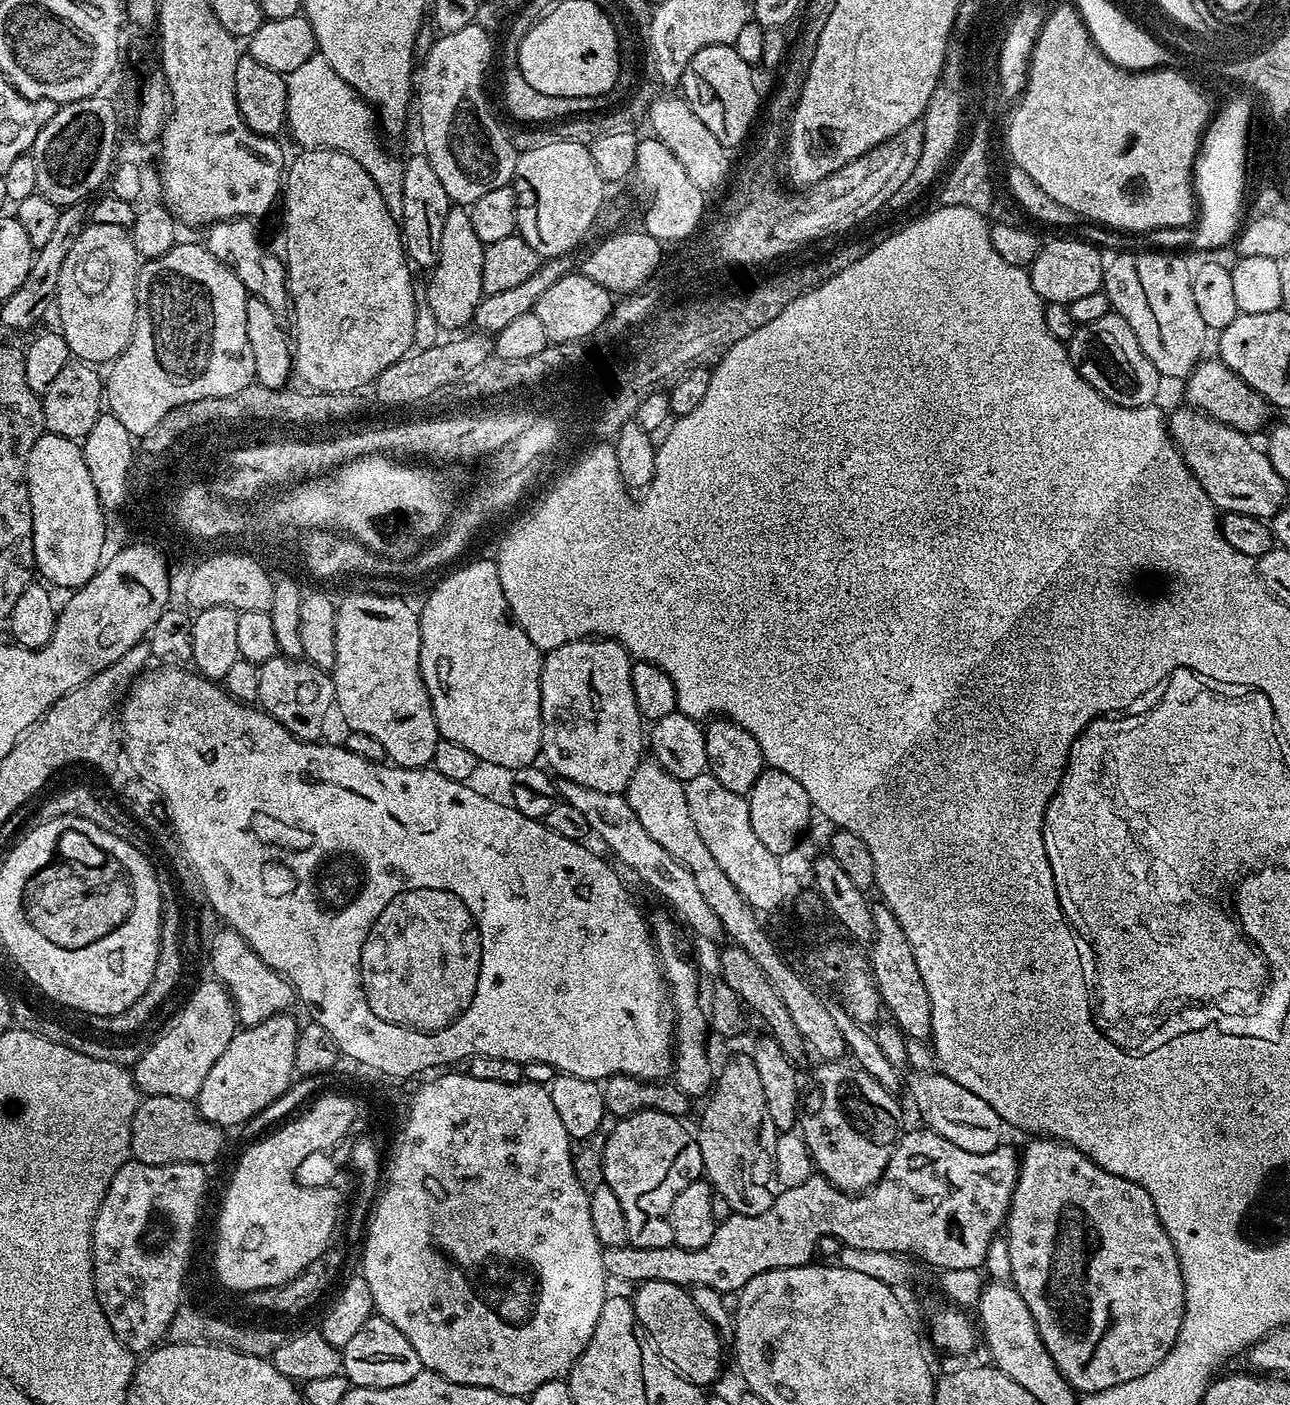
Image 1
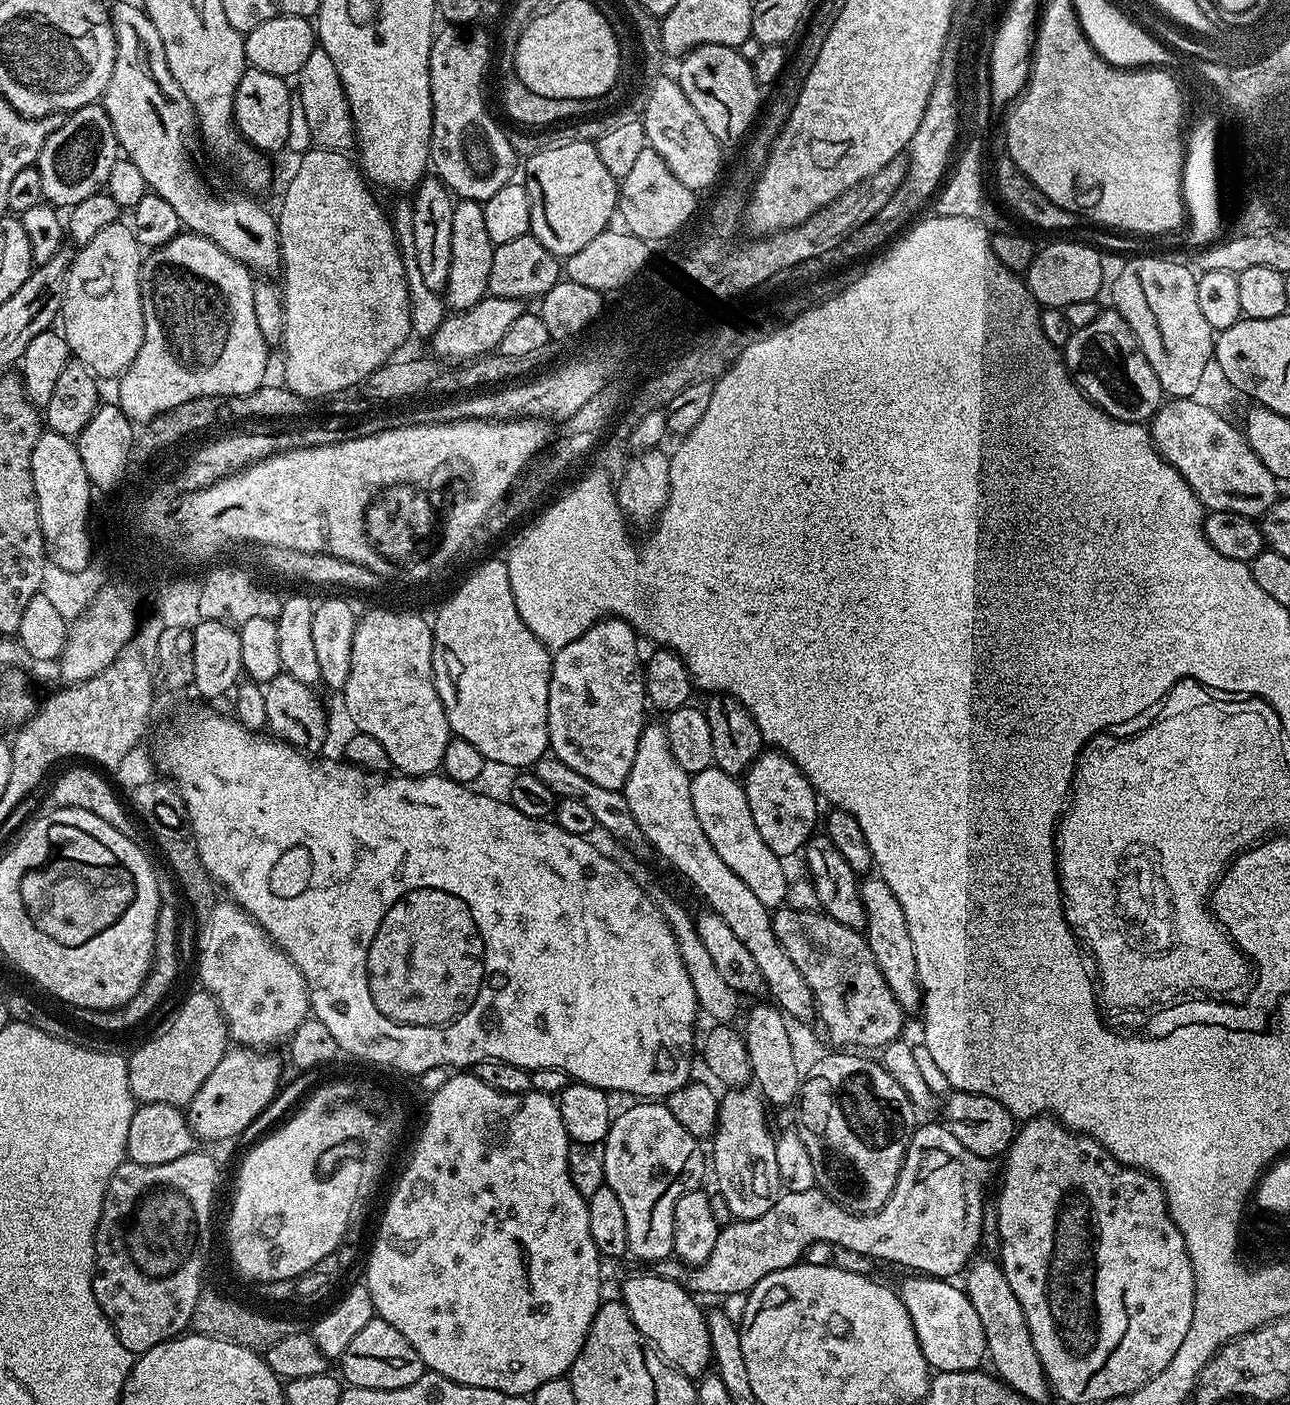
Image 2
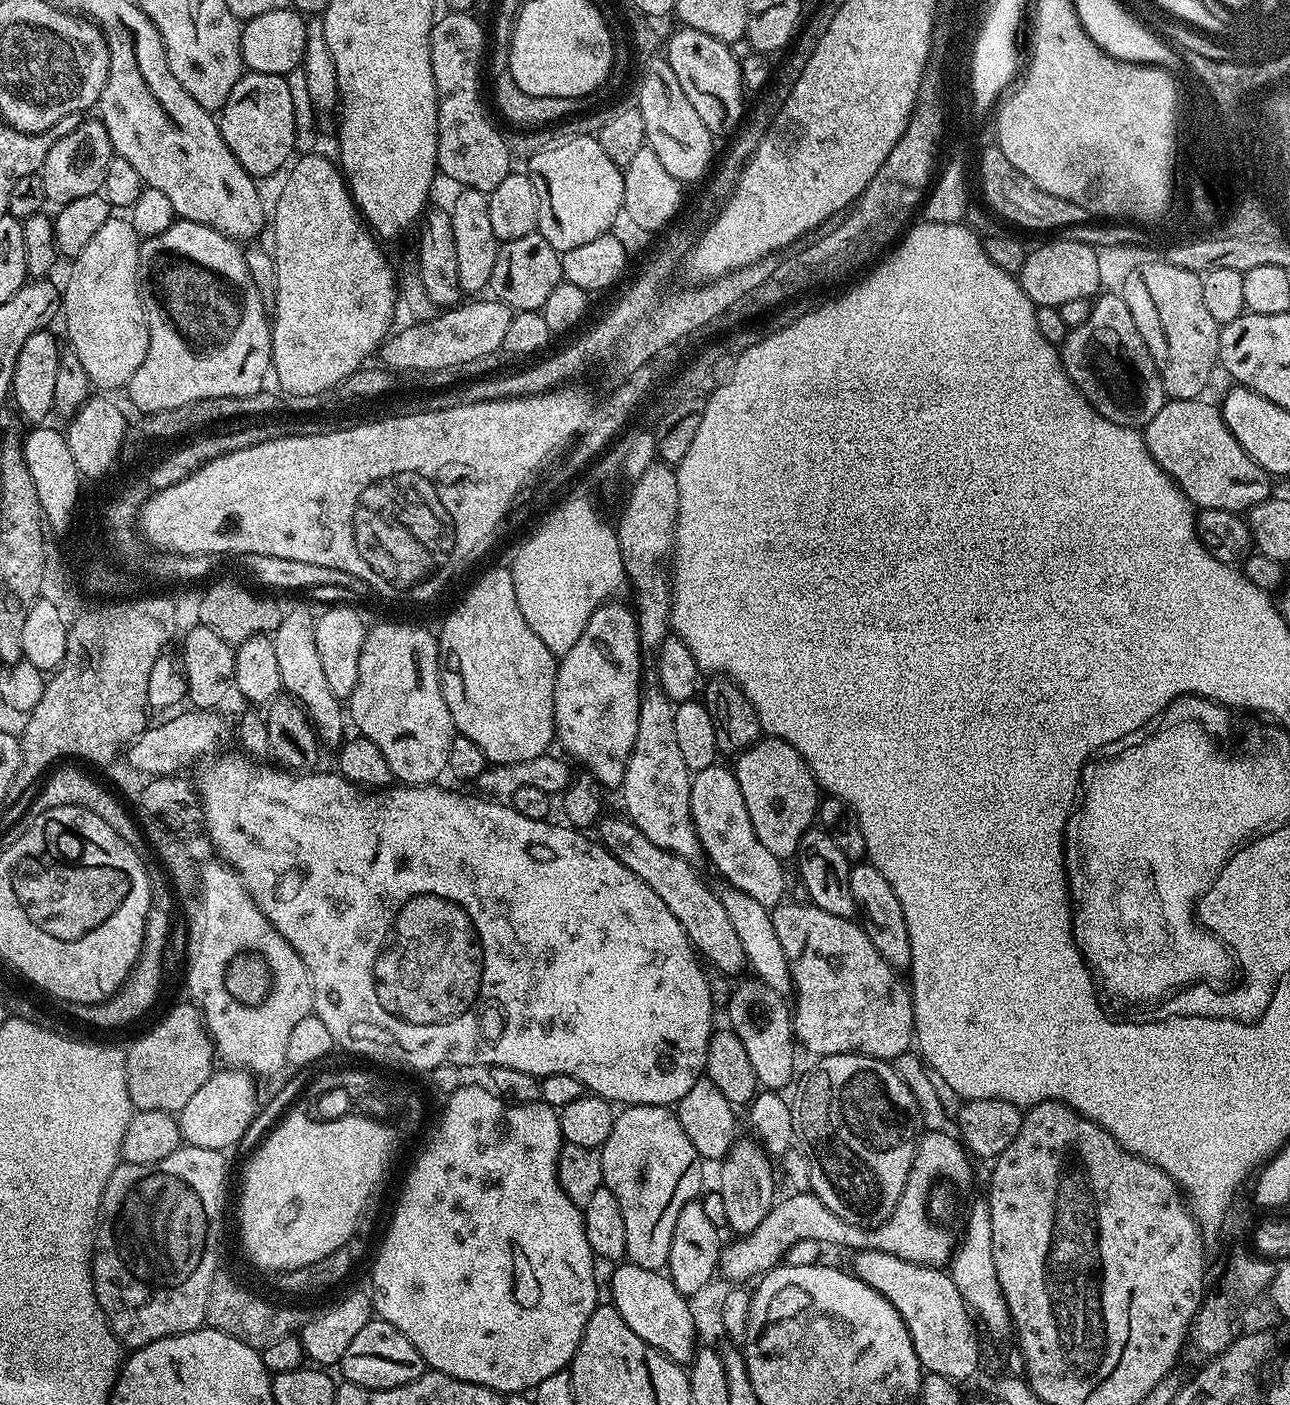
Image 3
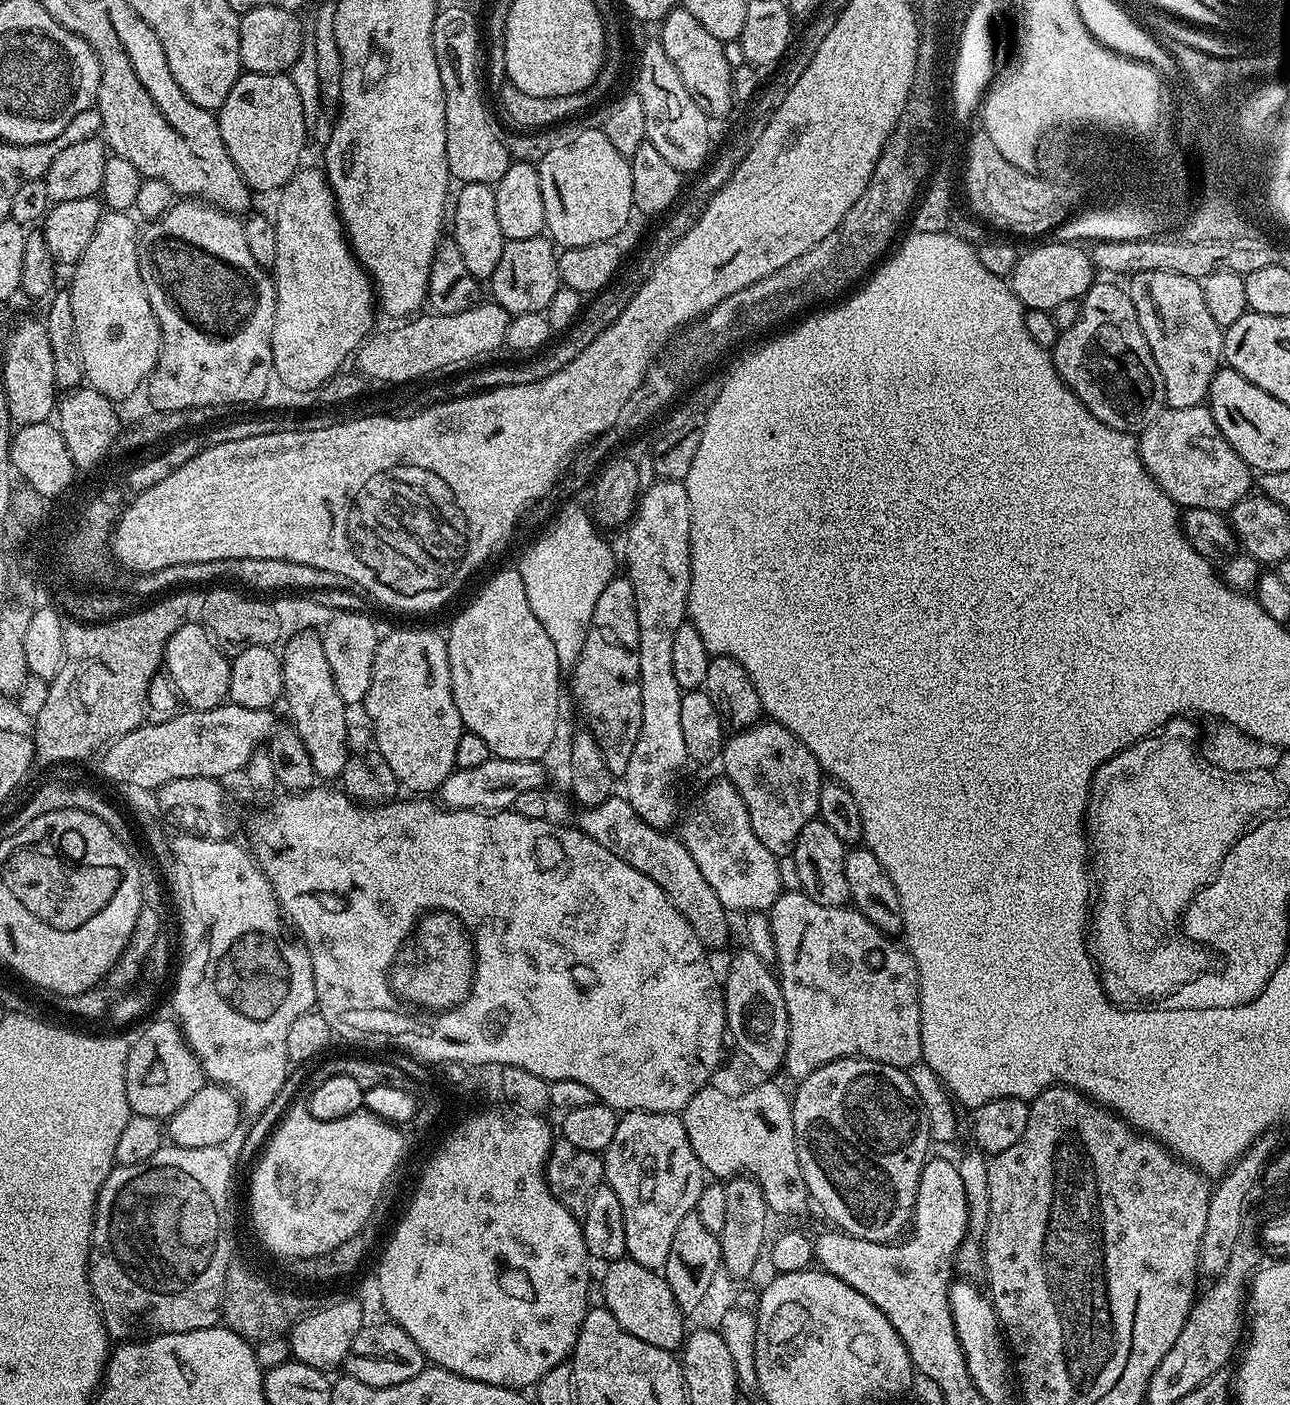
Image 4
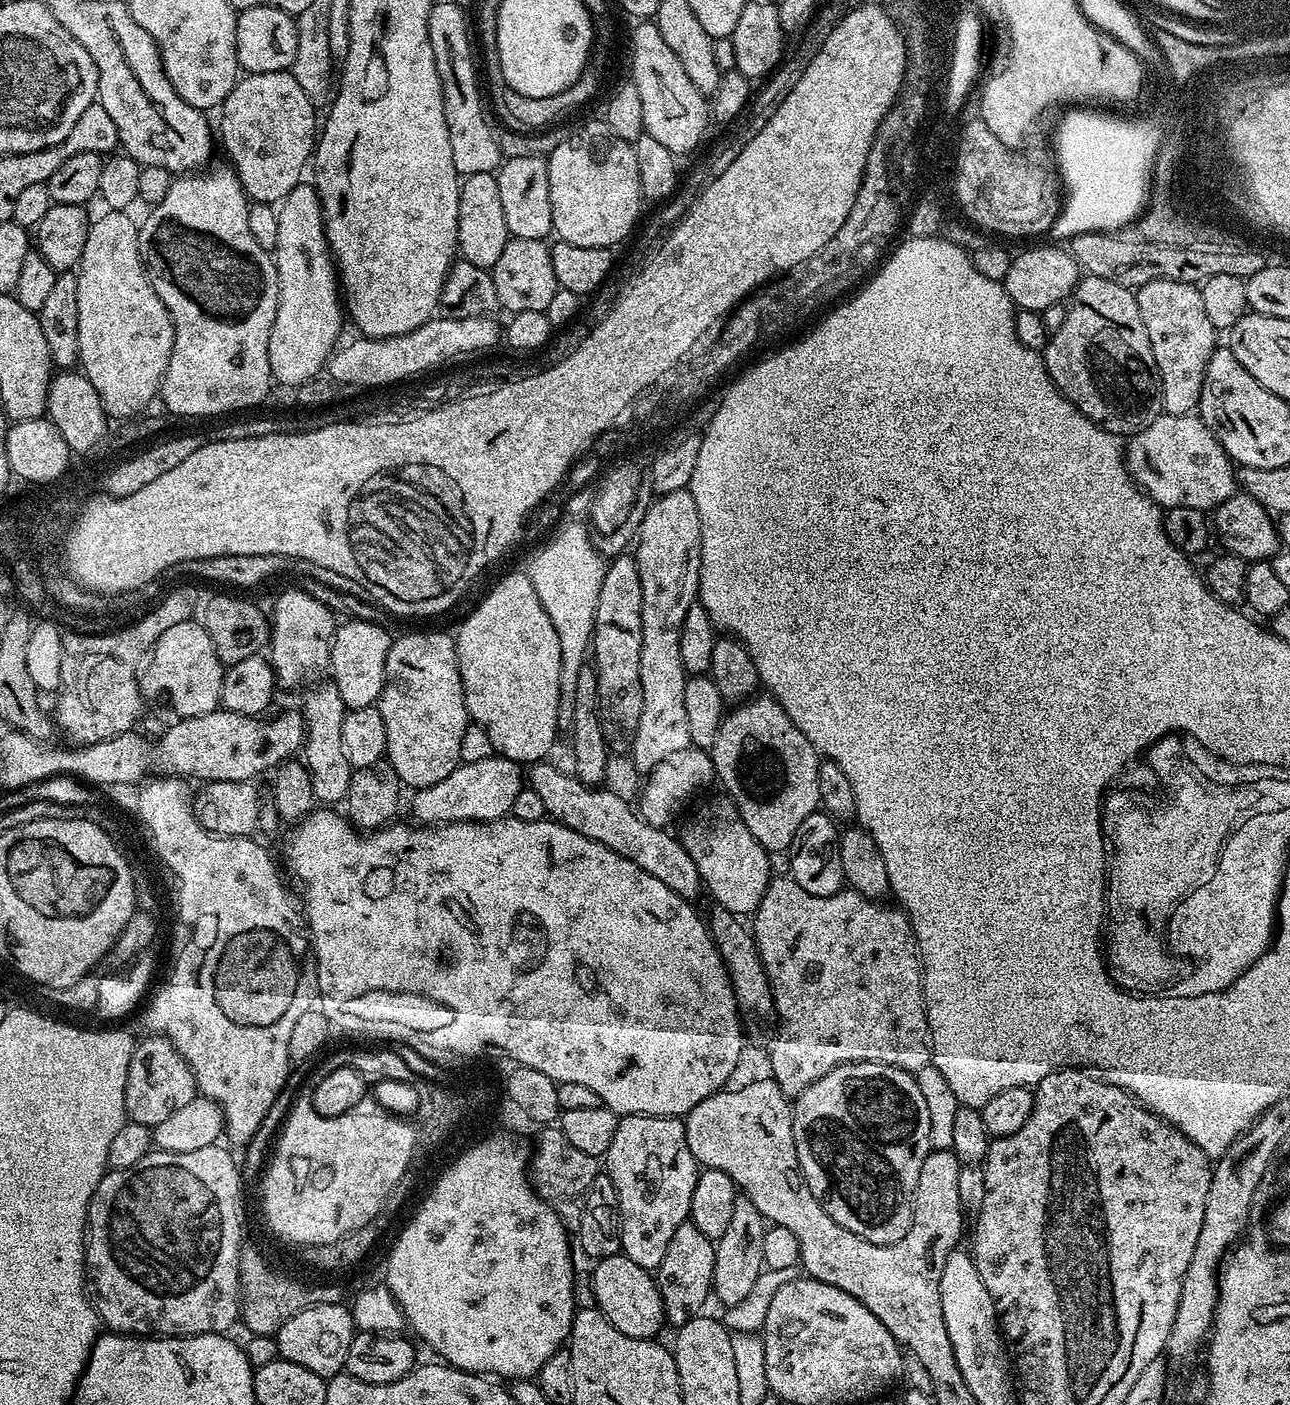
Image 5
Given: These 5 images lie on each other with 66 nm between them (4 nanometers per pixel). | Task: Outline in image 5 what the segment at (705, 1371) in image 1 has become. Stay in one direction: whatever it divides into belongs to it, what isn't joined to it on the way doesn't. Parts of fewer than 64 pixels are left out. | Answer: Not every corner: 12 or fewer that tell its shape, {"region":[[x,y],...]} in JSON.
{"region":[[595,1261],[596,1307],[622,1334],[656,1340],[664,1303],[649,1269]]}

